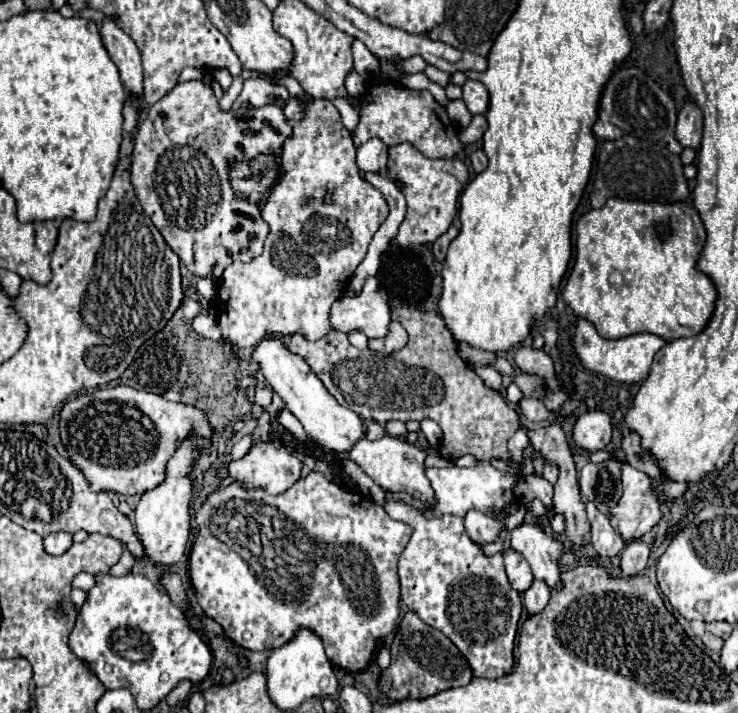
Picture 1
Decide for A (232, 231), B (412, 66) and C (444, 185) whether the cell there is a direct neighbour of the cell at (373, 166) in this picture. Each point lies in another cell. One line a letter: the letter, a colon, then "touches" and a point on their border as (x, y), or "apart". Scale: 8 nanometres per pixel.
A: apart
B: apart
C: touches (388, 160)

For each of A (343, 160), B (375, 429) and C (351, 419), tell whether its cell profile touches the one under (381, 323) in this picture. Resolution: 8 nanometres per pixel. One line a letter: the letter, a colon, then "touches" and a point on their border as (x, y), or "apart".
A: touches (330, 310)
B: apart
C: apart

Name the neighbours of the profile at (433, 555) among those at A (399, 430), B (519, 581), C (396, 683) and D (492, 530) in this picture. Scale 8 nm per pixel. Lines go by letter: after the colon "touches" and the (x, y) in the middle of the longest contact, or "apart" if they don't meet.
A: apart
B: touches (507, 576)
C: touches (446, 637)
D: touches (469, 535)

